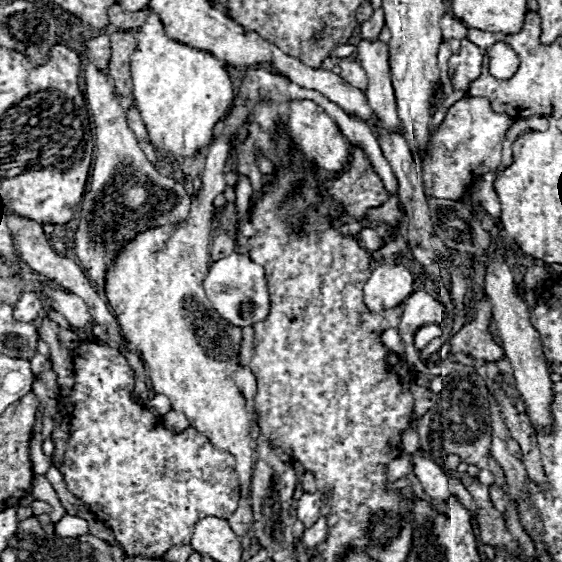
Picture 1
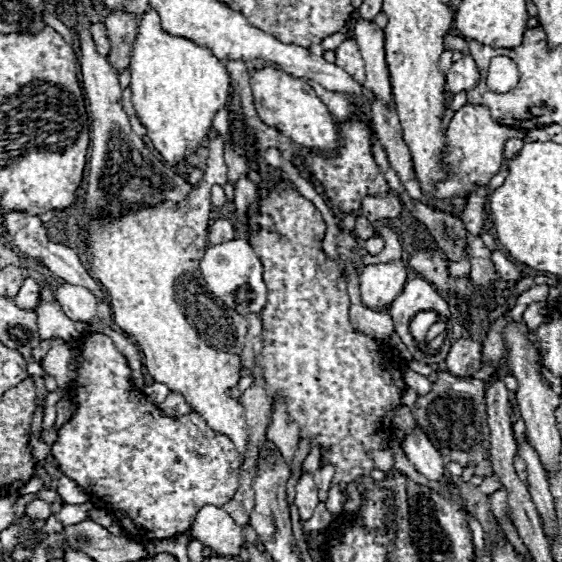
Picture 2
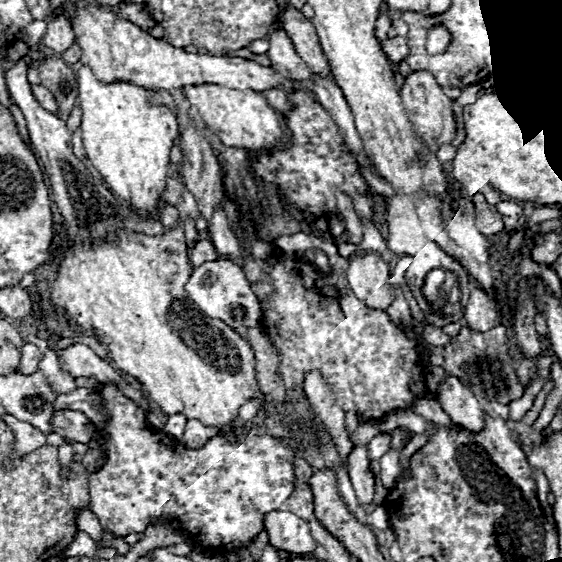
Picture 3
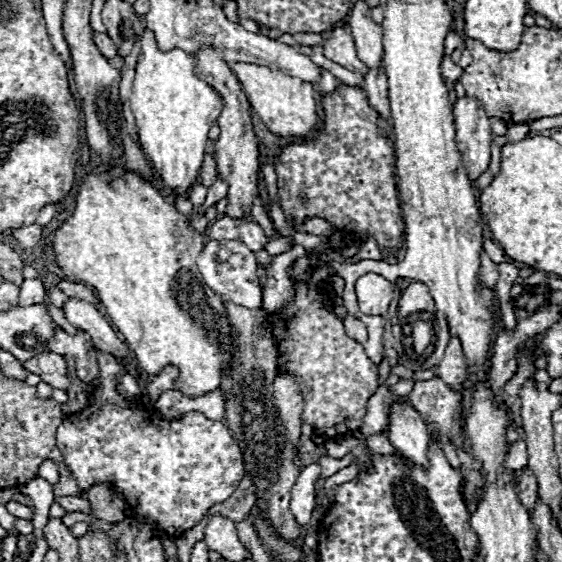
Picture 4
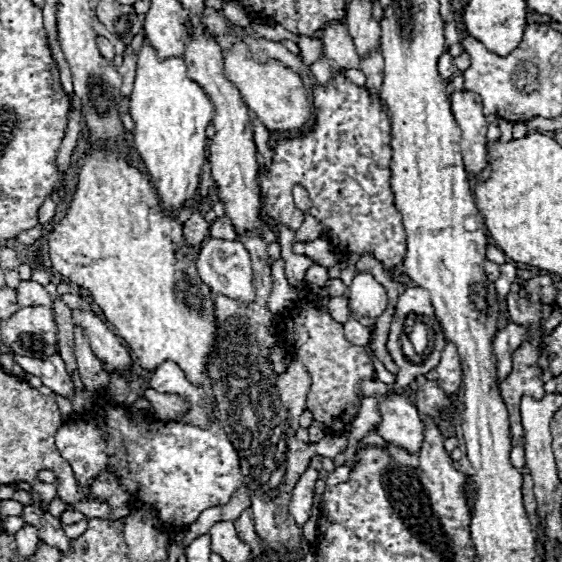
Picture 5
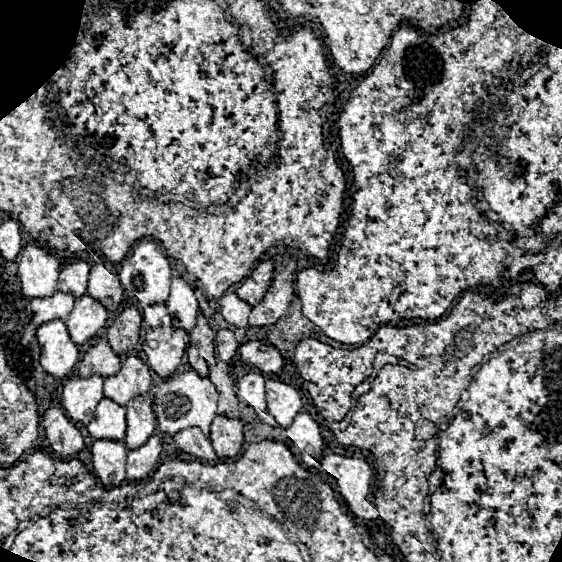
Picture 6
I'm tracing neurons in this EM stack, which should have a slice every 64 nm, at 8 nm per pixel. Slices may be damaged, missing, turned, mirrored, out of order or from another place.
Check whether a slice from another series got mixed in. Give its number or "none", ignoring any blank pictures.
6

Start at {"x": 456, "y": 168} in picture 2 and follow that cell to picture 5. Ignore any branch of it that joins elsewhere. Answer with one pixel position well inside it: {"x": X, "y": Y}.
{"x": 466, "y": 106}

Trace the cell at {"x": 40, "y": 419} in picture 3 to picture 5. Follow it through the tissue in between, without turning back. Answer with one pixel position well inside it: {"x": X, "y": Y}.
{"x": 32, "y": 332}

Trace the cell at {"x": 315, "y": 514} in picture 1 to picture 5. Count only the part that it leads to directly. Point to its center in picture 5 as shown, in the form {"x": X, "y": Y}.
{"x": 302, "y": 501}

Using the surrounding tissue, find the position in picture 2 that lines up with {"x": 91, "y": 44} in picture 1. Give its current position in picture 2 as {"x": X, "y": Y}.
{"x": 90, "y": 31}

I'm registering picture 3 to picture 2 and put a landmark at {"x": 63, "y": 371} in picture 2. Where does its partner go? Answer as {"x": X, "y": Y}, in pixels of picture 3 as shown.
{"x": 80, "y": 427}

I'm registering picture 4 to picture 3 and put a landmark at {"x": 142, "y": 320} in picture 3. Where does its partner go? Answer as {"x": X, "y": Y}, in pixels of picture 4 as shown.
{"x": 148, "y": 281}

